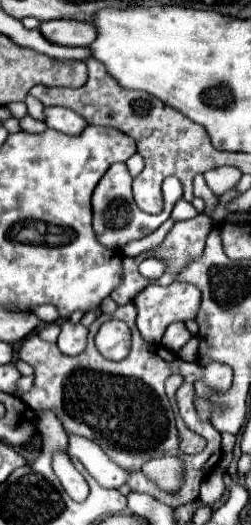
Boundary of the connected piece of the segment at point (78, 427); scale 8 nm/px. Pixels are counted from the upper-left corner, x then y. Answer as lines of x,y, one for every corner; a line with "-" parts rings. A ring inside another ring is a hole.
127,304
127,306
119,306
117,308
117,312
113,314
113,318
117,318
117,320
123,320
123,322
127,322
129,324
129,328
133,330
133,346
131,346
131,352
129,352
129,356
125,358
125,360
121,360
121,362
113,362
113,360
107,360
107,358
103,358
103,356
99,356
99,350
95,348
95,342
93,342
93,338
95,338
95,334
97,334
97,330
99,330
99,326
105,322
105,314
101,314
93,324
91,324
91,328
89,328
89,344
87,344
87,348
81,352
81,354
77,354
77,356
65,356
65,354
61,354
59,352
59,348
55,346
55,344
49,344
49,342
45,342
45,340
41,340
37,334
31,334
31,336
27,336
25,340
23,340
23,344
21,344
21,348
17,350
17,358
21,358
23,362
27,362
27,364
31,364
33,368
35,368
35,384
33,384
33,388
27,392
27,394
23,394
23,400
33,408
33,410
51,410
61,422
63,422
63,428
65,428
65,432
67,434
77,434
77,436
83,436
83,438
91,438
93,442
97,442
103,450
105,450
105,454
115,462
115,464
119,464
121,468
125,468
127,472
129,472
129,478
127,478
127,484
129,484
129,488
133,490
133,492
143,492
143,494
149,494
149,496
153,496
155,500
159,500
159,502
163,502
163,504
167,504
167,506
171,506
171,508
179,508
179,506
183,506
183,504
187,504
187,502
193,502
193,500
197,500
199,498
199,486
201,486
201,480
203,480
203,474
205,474
205,470
209,468
209,466
217,466
217,462
221,460
221,434
213,428
213,424
209,424
209,422
201,422
199,418
197,418
197,414
195,414
195,408
193,408
193,396
195,396
195,386
193,386
193,382
197,379
204,380
207,385
210,385
213,389
222,390
222,392
226,391
227,388
230,388
233,380
233,371
226,364
220,364
219,366
215,366
215,362
209,363
207,366
201,366
201,364
197,364
197,362
185,362
185,360
181,360
175,352
171,352
171,350
167,350
167,348
163,348
163,344
149,344
149,342
145,342
143,338
141,338
141,334
139,334
139,330
137,330
137,326
135,326
135,306
133,304
-
171,374
181,374
183,378
185,378
185,384
183,384
183,394
179,394
179,412
181,412
181,418
185,420
185,424
187,424
187,428
189,430
193,430
193,432
197,432
197,434
201,434
205,440
207,440
207,450
203,450
201,454
195,454
195,456
189,456
189,454
183,454
183,460
185,460
185,470
187,470
187,482
185,482
185,486
183,486
183,492
179,492
179,494
175,494
175,496
169,496
169,494
165,494
165,492
161,492
151,480
147,480
145,476
143,476
143,472
141,472
141,466
147,462
147,460
153,460
153,458
161,458
161,456
179,456
181,454
181,450
179,450
179,446
177,446
177,428
175,428
175,416
173,416
173,412
171,412
171,406
169,406
169,400
167,400
167,394
165,394
165,388
163,388
163,382
167,380
167,376
171,376

